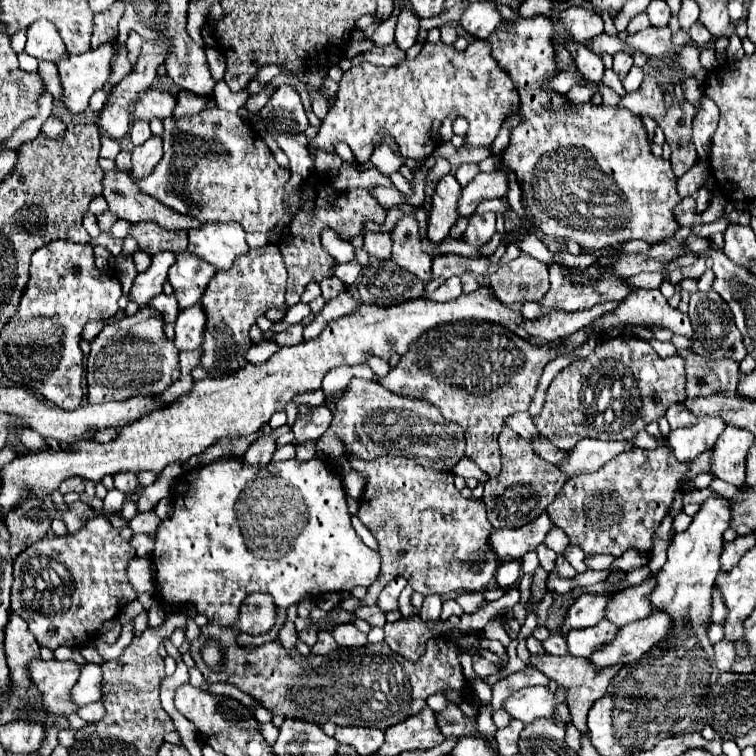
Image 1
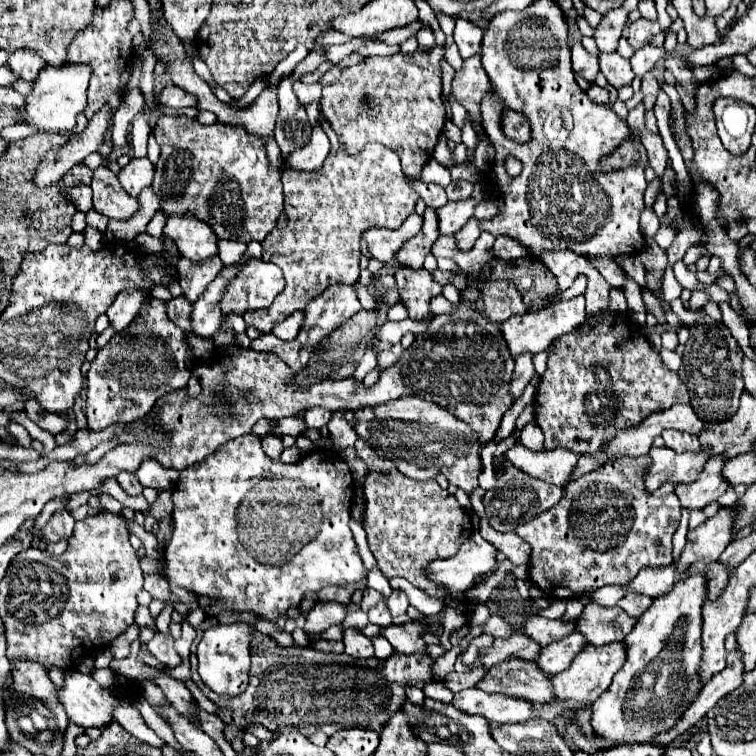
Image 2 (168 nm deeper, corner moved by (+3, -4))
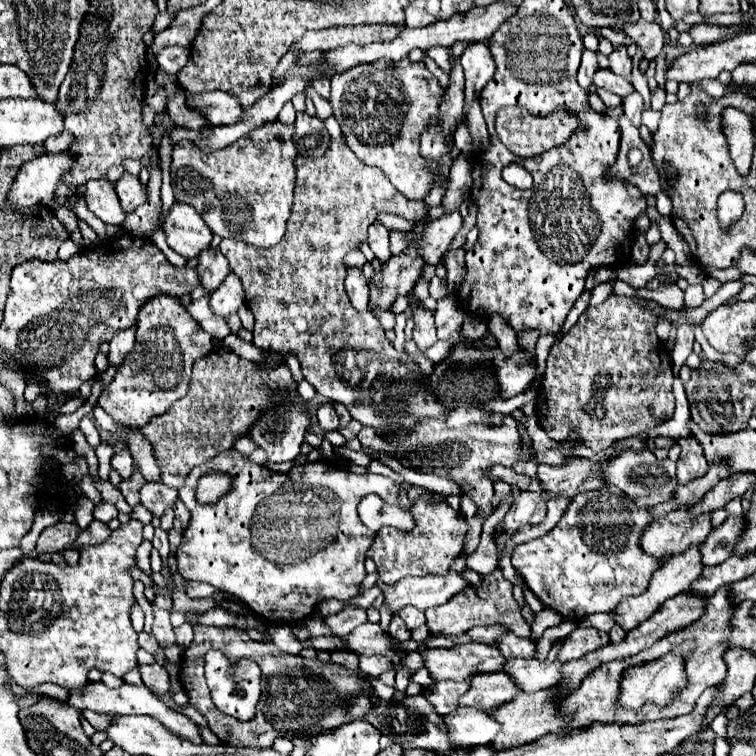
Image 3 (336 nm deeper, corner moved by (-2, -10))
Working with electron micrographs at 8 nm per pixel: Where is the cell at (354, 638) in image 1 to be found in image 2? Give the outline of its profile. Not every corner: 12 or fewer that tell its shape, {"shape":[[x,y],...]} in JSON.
{"shape":[[352,628],[344,632],[346,654],[372,658],[370,638]]}

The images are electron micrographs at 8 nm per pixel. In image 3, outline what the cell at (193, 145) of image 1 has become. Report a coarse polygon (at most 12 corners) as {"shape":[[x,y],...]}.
{"shape":[[293,124],[217,152],[177,142],[171,184],[221,238],[271,248],[293,206]]}

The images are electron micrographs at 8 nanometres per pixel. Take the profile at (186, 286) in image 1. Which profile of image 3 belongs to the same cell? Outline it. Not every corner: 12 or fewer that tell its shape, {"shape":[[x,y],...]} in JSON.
{"shape":[[219,250],[201,252],[197,274],[205,292],[217,286],[231,272]]}

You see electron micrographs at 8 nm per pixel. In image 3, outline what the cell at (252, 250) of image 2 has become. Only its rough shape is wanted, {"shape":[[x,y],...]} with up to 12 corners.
{"shape":[[233,272],[209,298],[213,314],[235,314],[245,304],[241,280]]}

